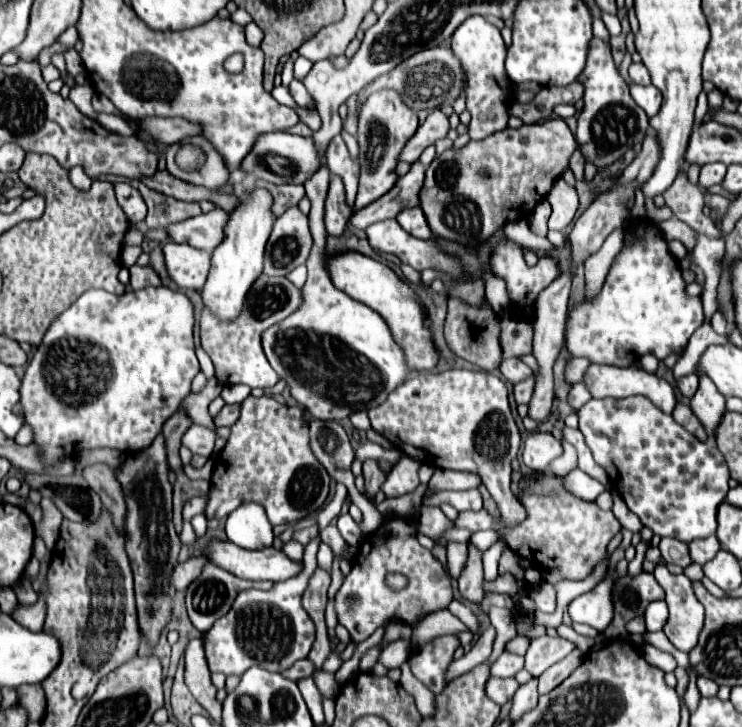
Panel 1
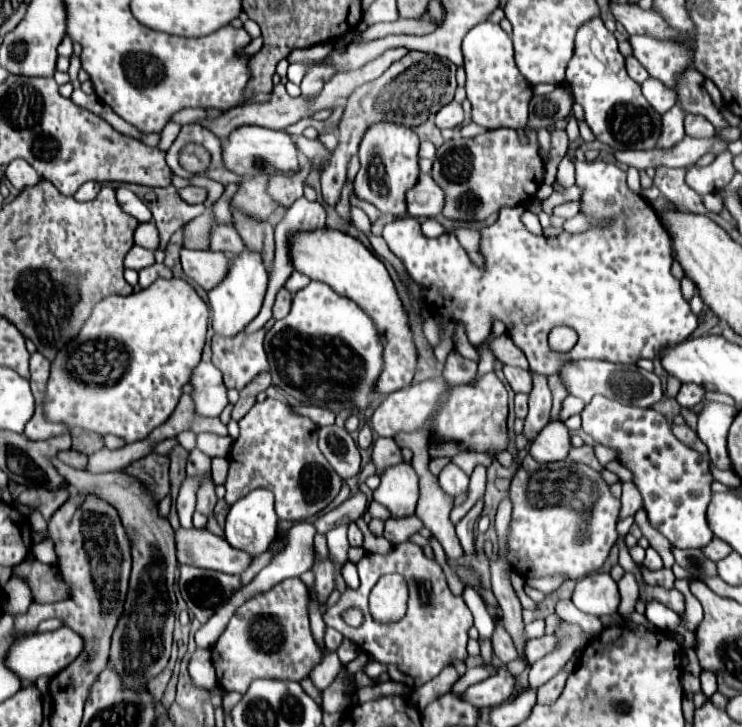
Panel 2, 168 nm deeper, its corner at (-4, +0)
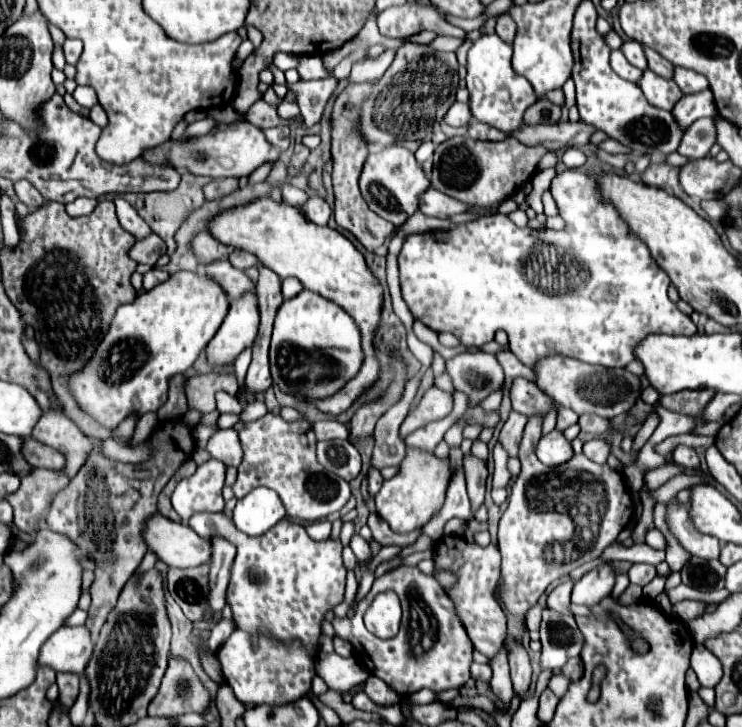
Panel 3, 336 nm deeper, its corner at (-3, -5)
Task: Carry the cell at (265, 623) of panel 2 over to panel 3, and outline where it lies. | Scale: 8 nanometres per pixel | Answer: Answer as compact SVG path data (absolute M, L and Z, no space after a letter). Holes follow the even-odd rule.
M233 631L231 637L225 641L225 645L217 651L217 657L223 665L223 675L227 685L233 689L235 697L243 705L255 703L255 705L277 707L293 703L309 693L311 679L315 675L315 659L299 643L287 647L285 643L261 637L259 649L253 651L249 637L243 635L243 631Z

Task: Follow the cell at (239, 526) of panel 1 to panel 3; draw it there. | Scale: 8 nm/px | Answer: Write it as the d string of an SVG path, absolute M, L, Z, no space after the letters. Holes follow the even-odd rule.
M257 487L245 499L237 501L233 511L233 521L239 531L257 537L269 531L275 523L285 517L285 507L281 499L277 499L275 491L267 487Z

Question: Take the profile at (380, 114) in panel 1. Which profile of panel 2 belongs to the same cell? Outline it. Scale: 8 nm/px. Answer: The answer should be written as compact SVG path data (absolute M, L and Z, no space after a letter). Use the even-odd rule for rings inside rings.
M376 122L366 130L360 142L360 172L354 178L356 198L362 202L374 204L380 212L386 214L406 214L404 194L418 180L418 136L414 128L394 122Z

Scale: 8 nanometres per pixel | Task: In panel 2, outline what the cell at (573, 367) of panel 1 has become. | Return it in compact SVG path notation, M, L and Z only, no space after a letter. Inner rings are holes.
M548 376L548 384L550 384L550 390L552 390L552 396L554 396L554 406L552 406L552 418L558 416L560 412L560 406L564 402L564 398L568 396L568 390L566 390L566 384L560 376Z

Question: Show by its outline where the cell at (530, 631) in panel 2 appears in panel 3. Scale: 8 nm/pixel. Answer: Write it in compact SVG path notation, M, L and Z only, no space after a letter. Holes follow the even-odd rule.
M539 603L533 605L533 607L527 611L527 615L525 615L525 623L527 623L527 629L529 629L529 631L539 631L541 611L543 611L543 607L541 607Z

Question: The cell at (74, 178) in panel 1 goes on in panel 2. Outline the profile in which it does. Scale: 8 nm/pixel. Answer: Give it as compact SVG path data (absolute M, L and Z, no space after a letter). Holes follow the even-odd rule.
M84 182L84 184L76 190L74 198L76 198L76 200L80 200L80 202L92 200L92 198L98 194L98 190L100 190L100 188L102 188L102 184L100 184L100 182Z

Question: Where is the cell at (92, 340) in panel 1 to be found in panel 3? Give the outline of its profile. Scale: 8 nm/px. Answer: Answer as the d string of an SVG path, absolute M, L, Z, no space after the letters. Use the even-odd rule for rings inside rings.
M177 271L165 283L155 285L151 291L141 293L133 303L121 305L113 317L113 323L97 347L93 359L85 365L83 371L71 377L69 389L75 395L77 403L93 415L105 427L115 429L129 411L137 411L139 415L147 411L157 411L167 401L169 377L175 373L185 373L199 353L207 347L207 343L217 333L229 311L229 297L221 291L221 285L209 279L203 273L195 271Z

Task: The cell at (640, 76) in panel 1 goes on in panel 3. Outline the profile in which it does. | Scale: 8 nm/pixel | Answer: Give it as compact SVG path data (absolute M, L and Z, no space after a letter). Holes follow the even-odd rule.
M611 51L611 67L613 67L613 71L615 71L621 79L627 79L627 81L633 81L633 83L637 83L637 81L641 79L641 75L643 75L643 71L637 69L637 67L633 67L633 65L625 59L625 55L623 55L621 51Z

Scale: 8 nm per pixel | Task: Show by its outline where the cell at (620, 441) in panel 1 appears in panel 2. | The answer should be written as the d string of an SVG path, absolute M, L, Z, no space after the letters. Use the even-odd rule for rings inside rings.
M598 396L586 408L582 410L582 430L590 434L598 444L612 448L618 452L618 462L632 472L632 482L636 484L640 496L642 496L642 508L650 520L650 524L662 532L672 546L678 548L702 548L706 546L712 538L714 532L708 526L706 520L706 510L712 500L712 462L708 456L692 450L684 442L680 442L668 424L668 420L652 410L652 408L638 408L638 406L624 406L616 400Z

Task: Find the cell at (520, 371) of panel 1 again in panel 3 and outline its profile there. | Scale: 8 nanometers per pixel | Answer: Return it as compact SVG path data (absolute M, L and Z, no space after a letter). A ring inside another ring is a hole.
M517 377L513 381L511 401L513 401L513 409L525 417L547 415L553 407L557 407L557 403L549 395L539 391L539 387L535 387L535 383L531 383L523 377Z

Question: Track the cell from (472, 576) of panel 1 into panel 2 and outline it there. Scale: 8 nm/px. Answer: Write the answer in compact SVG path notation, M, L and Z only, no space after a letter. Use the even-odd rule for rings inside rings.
M482 500L456 524L456 534L460 538L460 544L464 548L466 556L474 554L474 524L482 512Z

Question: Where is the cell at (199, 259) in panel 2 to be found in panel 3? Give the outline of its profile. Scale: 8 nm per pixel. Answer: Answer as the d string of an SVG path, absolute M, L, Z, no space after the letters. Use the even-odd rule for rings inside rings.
M215 261L205 267L205 273L221 283L229 299L239 299L245 293L255 293L255 283L241 269L235 269L229 261Z

